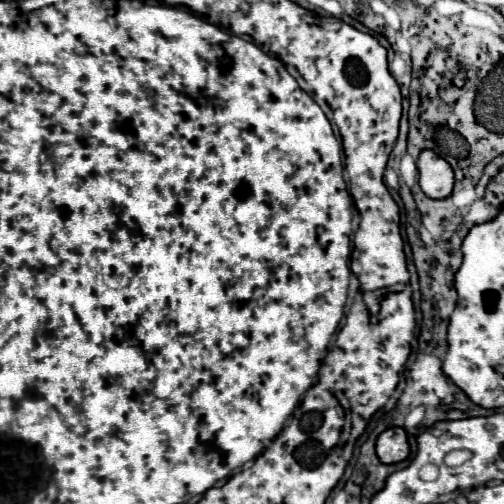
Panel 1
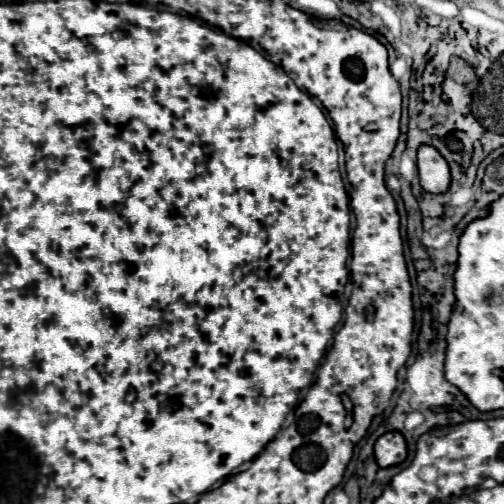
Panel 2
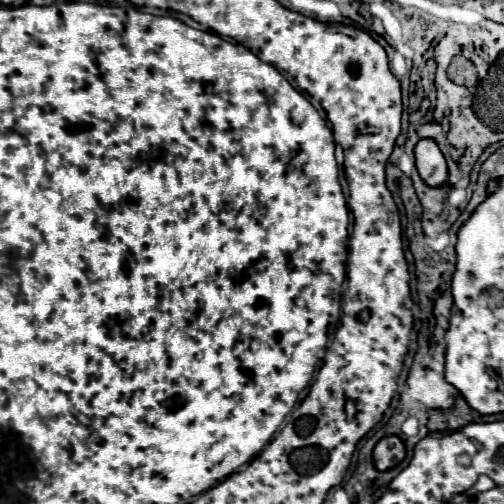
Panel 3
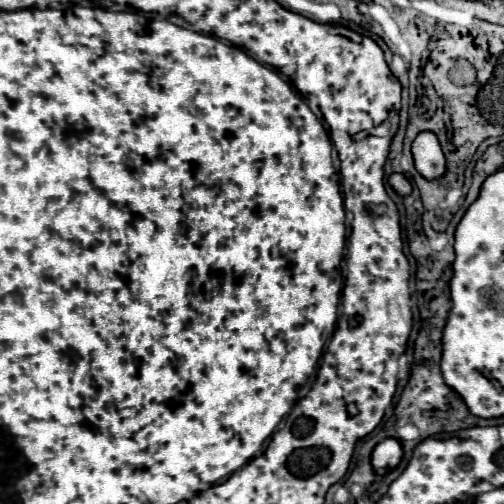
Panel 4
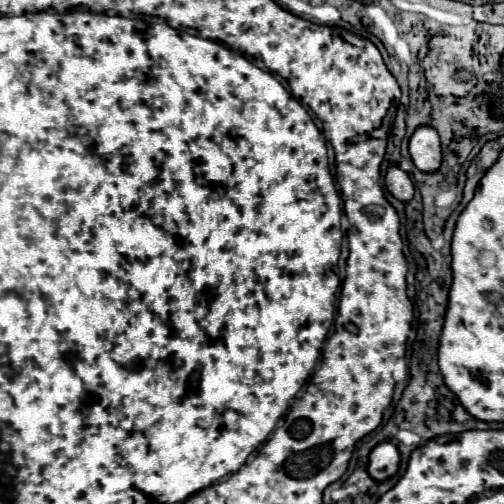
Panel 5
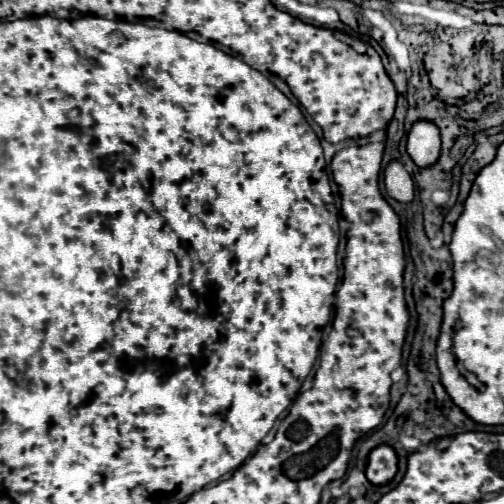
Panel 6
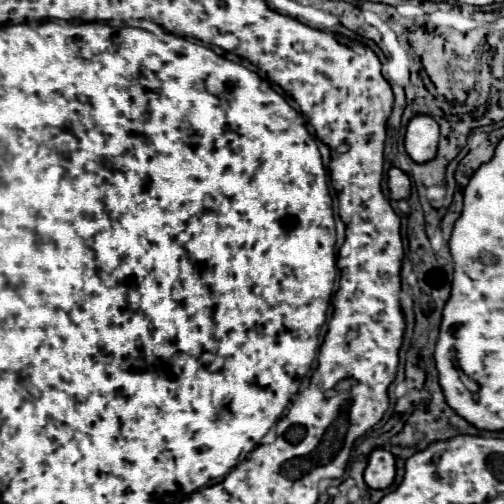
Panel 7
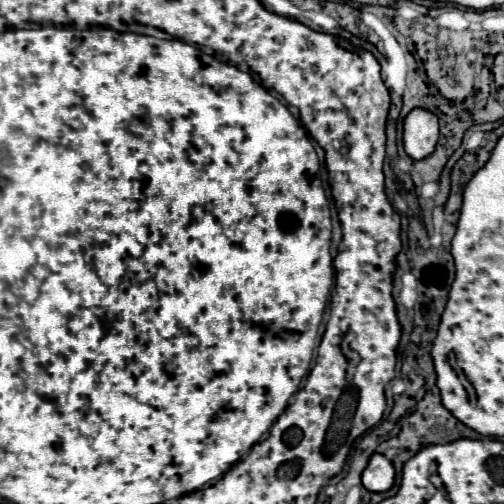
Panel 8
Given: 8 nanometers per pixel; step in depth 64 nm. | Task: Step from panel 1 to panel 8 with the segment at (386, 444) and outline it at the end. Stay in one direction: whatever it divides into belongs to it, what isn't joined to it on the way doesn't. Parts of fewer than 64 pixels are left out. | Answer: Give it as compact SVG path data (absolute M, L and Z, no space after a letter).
M372 454L366 470L362 472L362 484L370 492L386 492L394 484L394 466L384 454Z

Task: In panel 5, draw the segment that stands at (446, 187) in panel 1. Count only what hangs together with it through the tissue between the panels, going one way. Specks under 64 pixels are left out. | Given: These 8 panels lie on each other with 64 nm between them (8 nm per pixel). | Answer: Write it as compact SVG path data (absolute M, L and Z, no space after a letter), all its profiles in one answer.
M420 126L410 138L410 156L418 170L436 172L442 164L442 148L440 136L430 126Z

